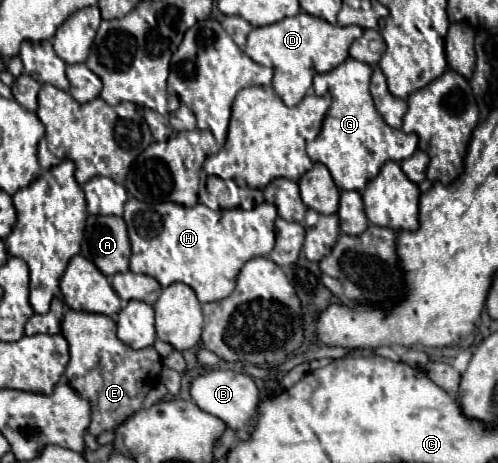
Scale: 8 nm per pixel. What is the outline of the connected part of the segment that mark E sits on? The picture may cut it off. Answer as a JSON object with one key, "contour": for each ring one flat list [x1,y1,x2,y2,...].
{"contour":[[68,310,62,318,62,336,70,346,70,362,64,376,68,384,90,402,92,408,88,434,98,436,100,432,114,430,130,414,142,408,144,398,152,388,152,378,156,384,156,378,162,372,162,358,152,346,144,350,132,350,118,340,116,322,110,316,74,310]]}

